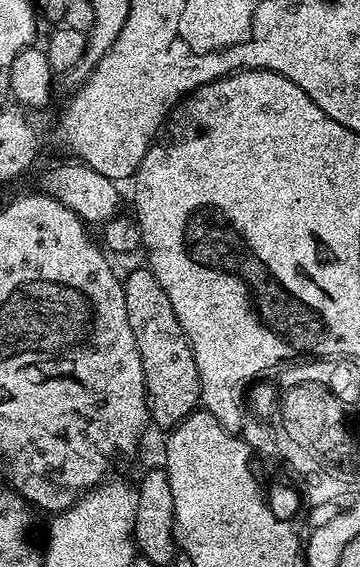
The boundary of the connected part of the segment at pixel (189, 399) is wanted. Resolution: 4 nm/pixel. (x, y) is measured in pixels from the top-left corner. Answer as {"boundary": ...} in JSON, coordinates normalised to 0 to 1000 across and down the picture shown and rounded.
{"boundary":[[[408,471],[369,474],[342,489],[347,533],[353,534],[353,570],[375,591],[375,612],[397,633],[403,663],[403,702],[414,720],[414,741],[450,760],[494,750],[519,730],[550,720],[558,705],[553,654],[542,647],[536,621],[514,596],[497,563],[486,563],[486,541],[464,527],[464,513],[442,506],[442,492]]]}

